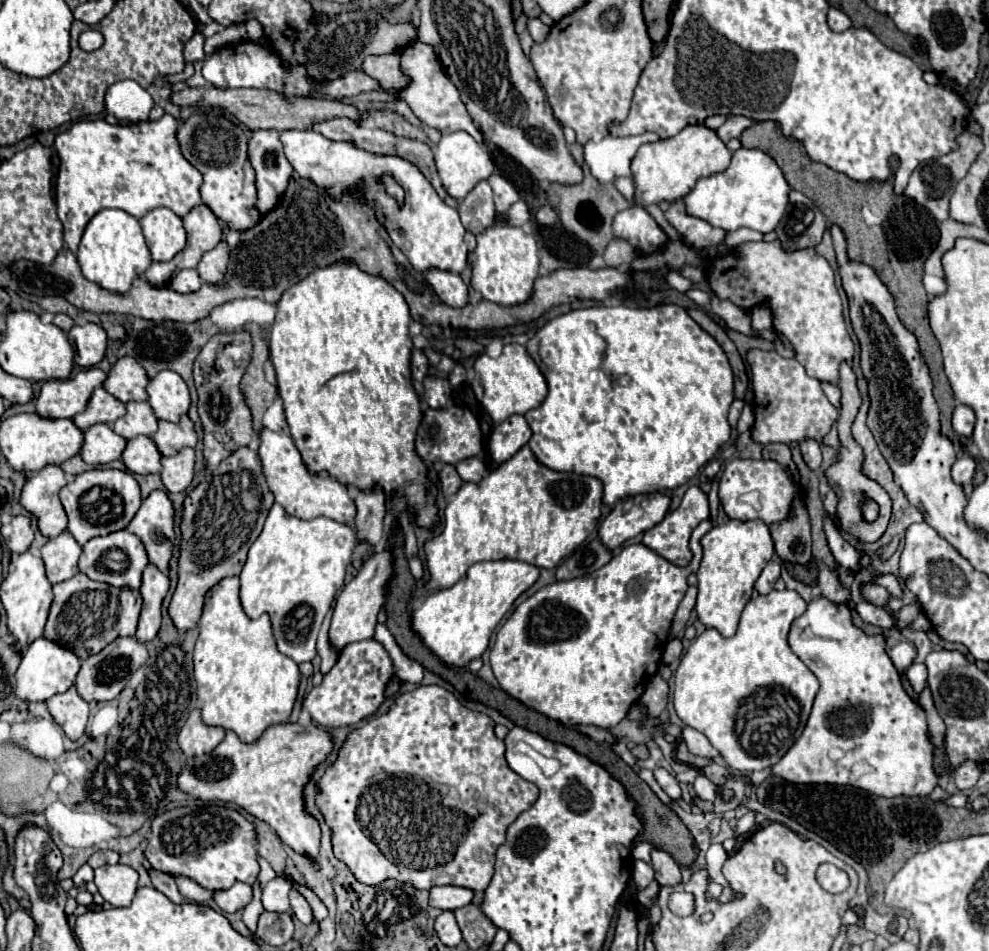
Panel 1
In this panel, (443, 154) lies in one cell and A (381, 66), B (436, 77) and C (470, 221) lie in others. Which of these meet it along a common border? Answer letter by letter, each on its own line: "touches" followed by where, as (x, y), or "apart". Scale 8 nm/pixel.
A: apart
B: touches (465, 132)
C: touches (473, 188)

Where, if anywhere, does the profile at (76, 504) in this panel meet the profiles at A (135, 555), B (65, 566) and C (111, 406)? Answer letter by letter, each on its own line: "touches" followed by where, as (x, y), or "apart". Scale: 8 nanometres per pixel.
A: touches (103, 535)
B: touches (74, 538)
C: apart

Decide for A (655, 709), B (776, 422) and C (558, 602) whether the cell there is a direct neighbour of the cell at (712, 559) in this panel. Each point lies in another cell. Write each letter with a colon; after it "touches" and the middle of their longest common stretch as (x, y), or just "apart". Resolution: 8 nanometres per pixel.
A: apart
B: apart
C: touches (701, 546)

